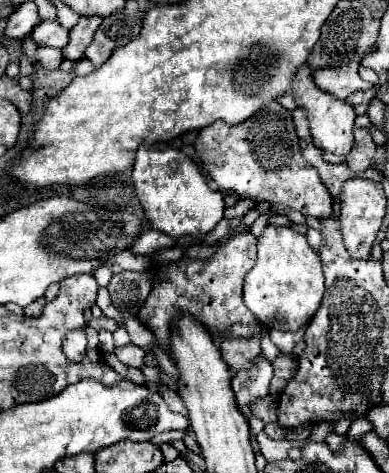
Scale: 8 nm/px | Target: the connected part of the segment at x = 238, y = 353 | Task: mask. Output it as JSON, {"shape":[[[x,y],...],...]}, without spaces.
{"shape":[[[227,340],[221,344],[221,354],[227,366],[233,372],[239,372],[253,366],[253,360],[261,354],[261,346],[259,340]]]}

